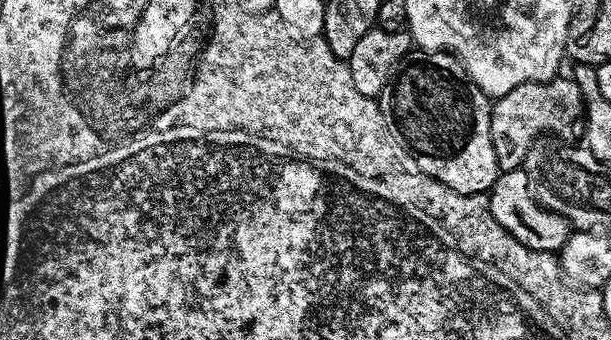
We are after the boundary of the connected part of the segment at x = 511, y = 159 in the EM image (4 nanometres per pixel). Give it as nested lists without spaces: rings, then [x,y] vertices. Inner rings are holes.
[[[557,76],[549,82],[518,84],[518,88],[510,88],[510,92],[492,102],[490,140],[501,171],[521,169],[533,146],[551,130],[556,130],[560,140],[575,139],[572,138],[575,134],[577,137],[584,121],[584,97],[579,84],[571,77],[564,77]]]

